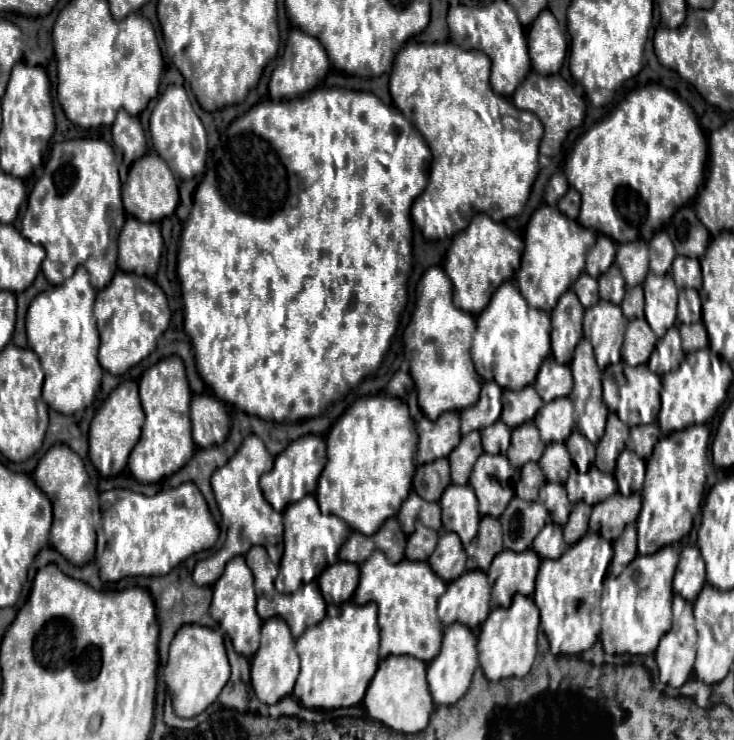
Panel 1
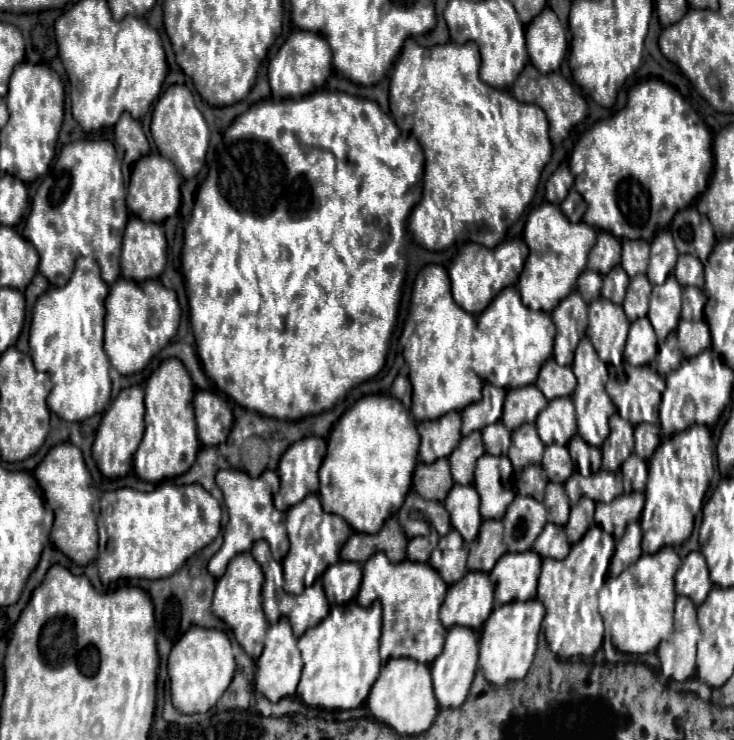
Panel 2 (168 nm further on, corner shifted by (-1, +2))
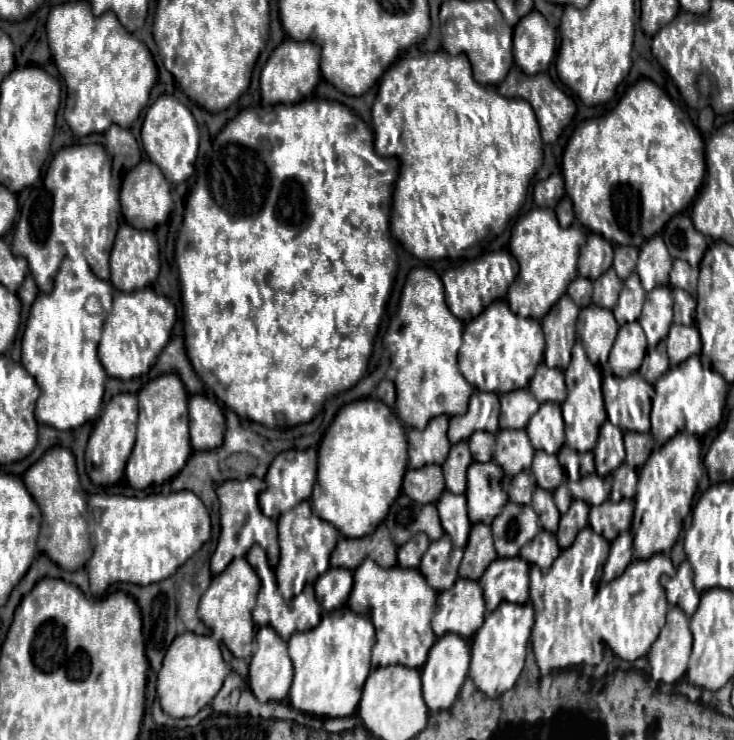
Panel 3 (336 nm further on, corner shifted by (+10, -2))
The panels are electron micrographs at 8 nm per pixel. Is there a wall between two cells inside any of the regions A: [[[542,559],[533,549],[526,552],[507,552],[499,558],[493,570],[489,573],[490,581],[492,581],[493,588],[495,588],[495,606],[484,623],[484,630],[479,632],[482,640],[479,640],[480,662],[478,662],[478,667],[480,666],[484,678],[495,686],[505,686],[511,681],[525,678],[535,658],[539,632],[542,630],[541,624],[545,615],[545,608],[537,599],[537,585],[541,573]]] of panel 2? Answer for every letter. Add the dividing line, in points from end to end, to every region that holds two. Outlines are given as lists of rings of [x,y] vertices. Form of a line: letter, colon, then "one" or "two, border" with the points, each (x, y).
A: two, border (536, 599), (528, 599), (526, 601), (512, 600), (508, 603), (495, 605)

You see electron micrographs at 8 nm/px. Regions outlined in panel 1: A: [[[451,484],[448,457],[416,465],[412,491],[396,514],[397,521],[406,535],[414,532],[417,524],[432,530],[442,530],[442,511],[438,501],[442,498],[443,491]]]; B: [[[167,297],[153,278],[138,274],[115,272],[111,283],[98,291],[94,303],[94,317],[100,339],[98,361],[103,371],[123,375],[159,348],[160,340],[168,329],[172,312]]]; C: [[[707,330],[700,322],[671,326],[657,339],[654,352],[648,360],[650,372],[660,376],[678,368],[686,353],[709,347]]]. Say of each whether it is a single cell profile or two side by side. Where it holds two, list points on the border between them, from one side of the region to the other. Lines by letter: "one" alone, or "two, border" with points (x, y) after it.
A: two, border (412, 491), (420, 497), (437, 502)
B: one
C: two, border (678, 325), (681, 347), (686, 352)

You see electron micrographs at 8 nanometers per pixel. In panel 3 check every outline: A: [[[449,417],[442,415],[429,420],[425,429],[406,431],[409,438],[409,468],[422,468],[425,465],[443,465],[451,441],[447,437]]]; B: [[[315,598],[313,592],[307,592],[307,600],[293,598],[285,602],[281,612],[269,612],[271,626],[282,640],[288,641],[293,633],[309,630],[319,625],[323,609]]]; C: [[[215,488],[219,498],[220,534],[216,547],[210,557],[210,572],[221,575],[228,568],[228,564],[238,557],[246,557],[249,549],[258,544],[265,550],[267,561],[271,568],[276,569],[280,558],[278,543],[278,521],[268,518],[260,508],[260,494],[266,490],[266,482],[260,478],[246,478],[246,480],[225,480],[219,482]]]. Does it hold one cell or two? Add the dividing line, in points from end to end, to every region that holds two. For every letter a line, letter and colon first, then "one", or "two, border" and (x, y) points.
A: one
B: one
C: one

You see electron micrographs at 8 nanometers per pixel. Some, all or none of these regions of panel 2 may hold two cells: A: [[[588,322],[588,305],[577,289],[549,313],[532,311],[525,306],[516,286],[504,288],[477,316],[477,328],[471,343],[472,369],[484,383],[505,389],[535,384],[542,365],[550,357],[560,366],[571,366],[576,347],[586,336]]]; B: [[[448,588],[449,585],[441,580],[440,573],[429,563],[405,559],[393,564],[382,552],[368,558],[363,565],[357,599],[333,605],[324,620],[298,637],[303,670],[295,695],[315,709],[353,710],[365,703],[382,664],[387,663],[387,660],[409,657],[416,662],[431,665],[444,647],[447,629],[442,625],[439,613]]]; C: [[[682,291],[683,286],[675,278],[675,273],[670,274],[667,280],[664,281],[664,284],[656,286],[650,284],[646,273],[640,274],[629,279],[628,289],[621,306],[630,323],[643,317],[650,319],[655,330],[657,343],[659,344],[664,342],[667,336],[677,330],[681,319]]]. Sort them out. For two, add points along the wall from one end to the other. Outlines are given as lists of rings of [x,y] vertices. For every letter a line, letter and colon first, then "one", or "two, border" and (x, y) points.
A: two, border (551, 313), (550, 317), (556, 330), (552, 340), (553, 356)
B: two, border (356, 599), (364, 607), (369, 607), (376, 600), (381, 607), (378, 654), (382, 663)
C: two, border (653, 286), (648, 297), (647, 316)

